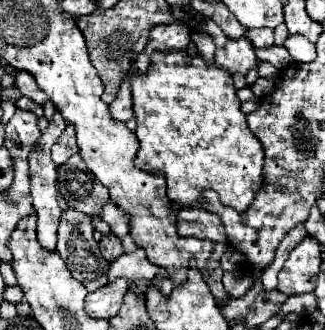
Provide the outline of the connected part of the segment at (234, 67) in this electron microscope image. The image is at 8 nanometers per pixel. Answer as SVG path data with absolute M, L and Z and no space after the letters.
M240 38L240 40L228 40L224 48L216 50L216 64L220 68L226 68L230 74L244 74L250 72L252 68L256 68L256 54L254 54L254 46L250 46L248 38Z

